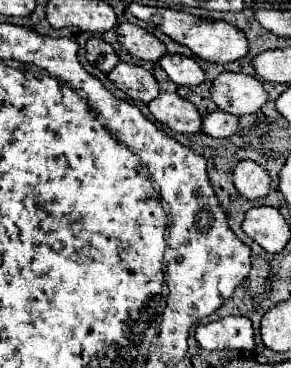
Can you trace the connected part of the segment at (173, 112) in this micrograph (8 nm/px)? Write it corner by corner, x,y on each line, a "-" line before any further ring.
160,92
158,98
148,104
148,108
158,122
166,124
174,132
194,134
202,130
202,116
196,106
174,92

